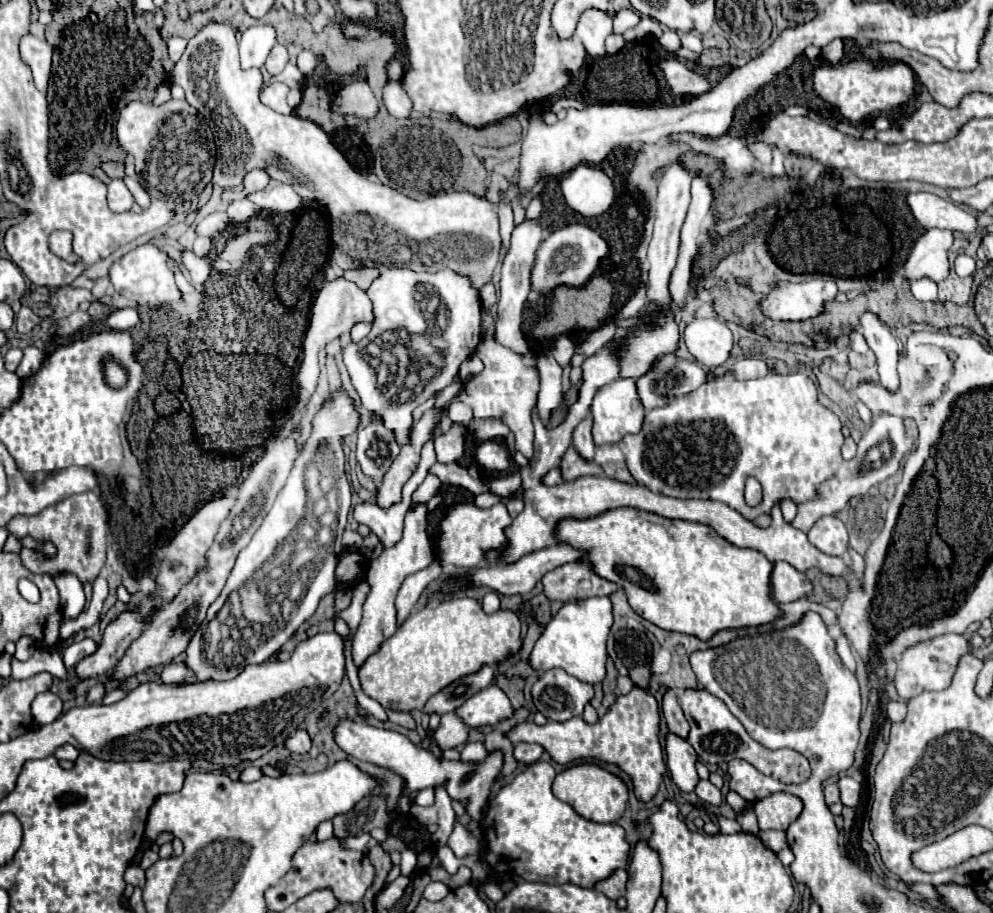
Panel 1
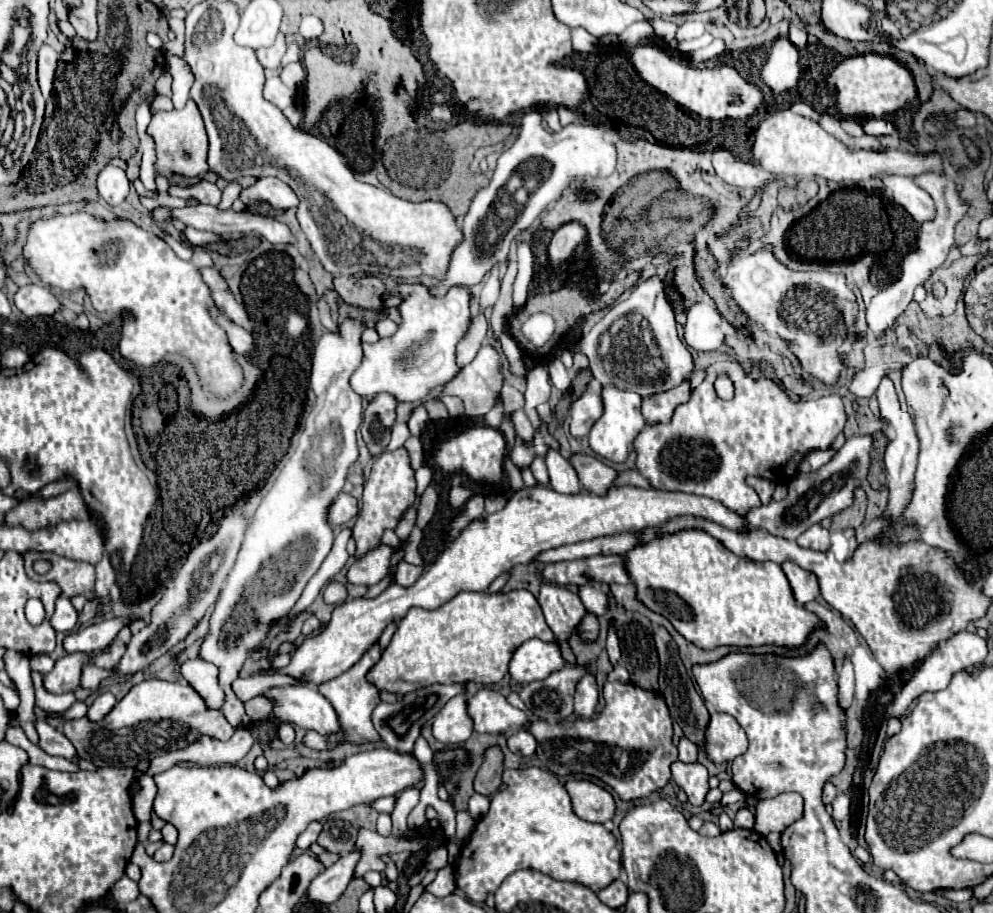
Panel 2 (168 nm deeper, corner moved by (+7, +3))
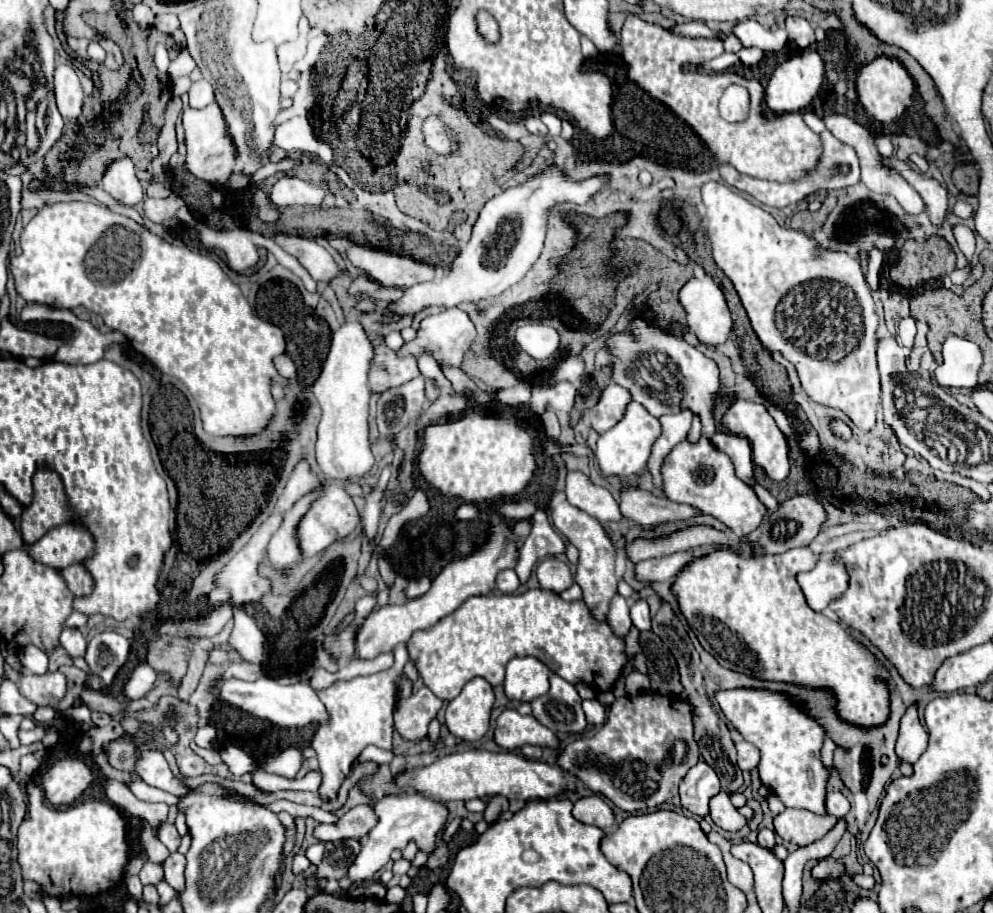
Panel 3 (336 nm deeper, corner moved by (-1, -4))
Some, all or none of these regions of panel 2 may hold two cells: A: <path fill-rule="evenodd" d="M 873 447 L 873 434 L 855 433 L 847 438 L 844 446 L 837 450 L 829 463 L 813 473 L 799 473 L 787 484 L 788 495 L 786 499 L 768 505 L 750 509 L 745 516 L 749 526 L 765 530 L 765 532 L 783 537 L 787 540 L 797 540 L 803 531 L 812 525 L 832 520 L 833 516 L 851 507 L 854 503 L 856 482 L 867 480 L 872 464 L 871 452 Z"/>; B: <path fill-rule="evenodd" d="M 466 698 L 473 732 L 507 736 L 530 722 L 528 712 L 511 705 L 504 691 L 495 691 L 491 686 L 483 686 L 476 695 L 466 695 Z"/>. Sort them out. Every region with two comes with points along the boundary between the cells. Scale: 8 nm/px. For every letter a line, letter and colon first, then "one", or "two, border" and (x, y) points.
A: one
B: one

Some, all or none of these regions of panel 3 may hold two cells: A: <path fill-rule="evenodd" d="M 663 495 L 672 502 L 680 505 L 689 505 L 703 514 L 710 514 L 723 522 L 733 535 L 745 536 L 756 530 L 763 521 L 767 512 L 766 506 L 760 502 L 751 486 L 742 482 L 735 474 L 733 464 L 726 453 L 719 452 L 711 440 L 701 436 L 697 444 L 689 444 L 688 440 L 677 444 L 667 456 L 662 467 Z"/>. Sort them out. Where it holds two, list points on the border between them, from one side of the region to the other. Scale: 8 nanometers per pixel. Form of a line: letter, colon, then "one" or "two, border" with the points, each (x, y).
A: one

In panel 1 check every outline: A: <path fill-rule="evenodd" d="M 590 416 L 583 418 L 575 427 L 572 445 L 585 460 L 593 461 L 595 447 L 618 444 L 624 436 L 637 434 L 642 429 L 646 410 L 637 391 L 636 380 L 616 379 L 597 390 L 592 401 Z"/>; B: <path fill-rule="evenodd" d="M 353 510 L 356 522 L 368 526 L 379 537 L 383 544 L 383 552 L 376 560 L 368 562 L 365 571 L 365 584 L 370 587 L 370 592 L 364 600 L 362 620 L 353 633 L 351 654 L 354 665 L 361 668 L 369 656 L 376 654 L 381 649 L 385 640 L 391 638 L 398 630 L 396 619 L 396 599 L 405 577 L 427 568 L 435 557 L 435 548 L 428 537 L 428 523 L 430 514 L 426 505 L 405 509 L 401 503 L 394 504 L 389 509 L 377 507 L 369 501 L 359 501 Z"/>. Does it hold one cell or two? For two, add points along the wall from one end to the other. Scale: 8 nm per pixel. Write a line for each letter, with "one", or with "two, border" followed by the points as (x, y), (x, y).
A: two, border (591, 414), (593, 420), (591, 436), (592, 441), (596, 445)
B: two, border (407, 510), (403, 519), (401, 537), (390, 547), (384, 548)

